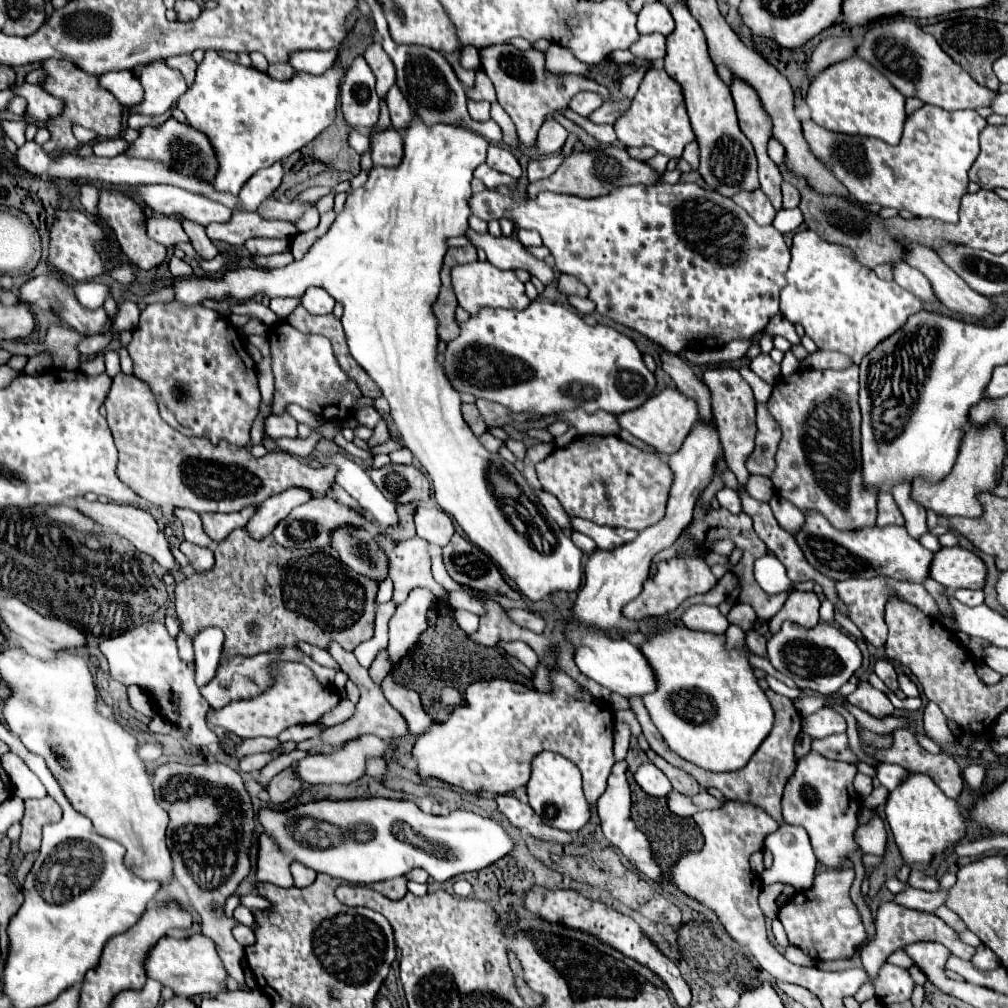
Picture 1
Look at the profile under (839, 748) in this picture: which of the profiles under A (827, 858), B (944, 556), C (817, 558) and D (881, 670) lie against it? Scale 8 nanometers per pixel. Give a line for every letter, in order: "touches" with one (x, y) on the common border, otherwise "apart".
A: touches (833, 759)
B: apart
C: apart
D: apart

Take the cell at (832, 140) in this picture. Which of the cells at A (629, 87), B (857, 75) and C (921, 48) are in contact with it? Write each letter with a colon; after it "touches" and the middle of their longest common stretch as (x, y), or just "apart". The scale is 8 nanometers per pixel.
A: apart
B: touches (860, 134)
C: touches (947, 109)

